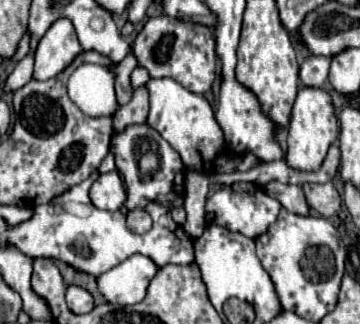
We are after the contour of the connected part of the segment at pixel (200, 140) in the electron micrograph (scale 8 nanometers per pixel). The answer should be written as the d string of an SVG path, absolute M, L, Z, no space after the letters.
M159 78L159 80L149 80L145 84L149 90L151 98L151 112L147 118L147 124L157 130L173 150L181 154L181 160L187 170L203 170L211 172L213 158L217 158L223 148L223 130L219 128L211 104L201 96L185 90L179 82L171 78Z

